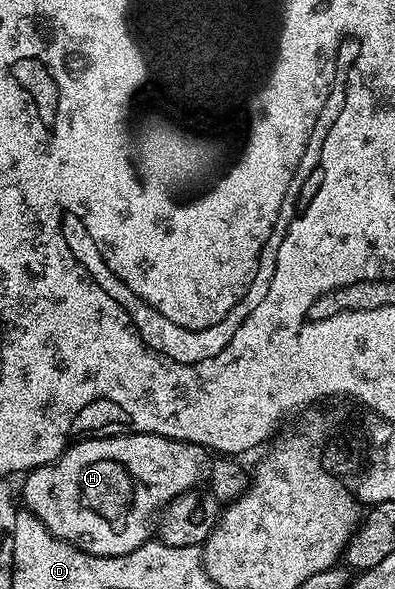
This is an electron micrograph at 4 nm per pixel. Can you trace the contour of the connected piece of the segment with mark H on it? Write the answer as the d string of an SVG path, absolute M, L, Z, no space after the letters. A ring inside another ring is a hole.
M124 433L120 437L85 437L69 444L64 454L53 461L51 465L43 465L31 470L23 478L24 481L24 503L23 508L34 514L49 529L58 540L68 541L75 548L92 556L122 556L126 552L134 551L135 548L146 544L154 533L154 515L159 514L164 506L169 505L175 497L183 493L195 490L200 480L206 477L206 451L201 445L195 445L189 441L170 439L153 433Z

